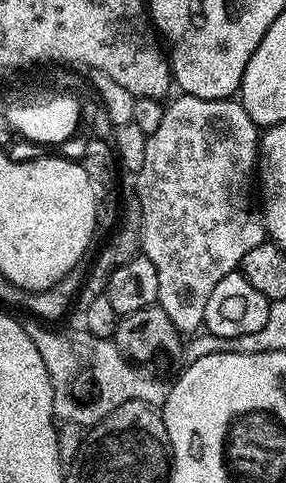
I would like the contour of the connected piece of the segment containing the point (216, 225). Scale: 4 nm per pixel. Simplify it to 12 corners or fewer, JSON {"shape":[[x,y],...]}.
{"shape":[[178,95],[135,195],[157,304],[182,334],[267,240],[259,126]]}

